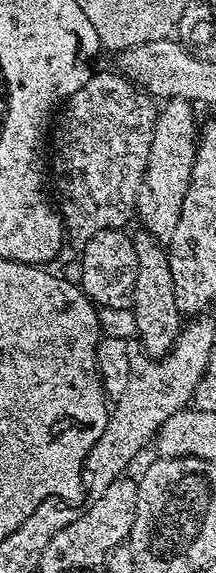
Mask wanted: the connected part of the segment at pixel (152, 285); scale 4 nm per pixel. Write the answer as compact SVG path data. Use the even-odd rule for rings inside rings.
M141 229L133 235L135 261L139 261L139 273L135 273L135 293L132 311L135 317L136 338L146 355L160 357L169 354L181 335L183 316L175 301L175 281L171 281L169 252L157 239Z

